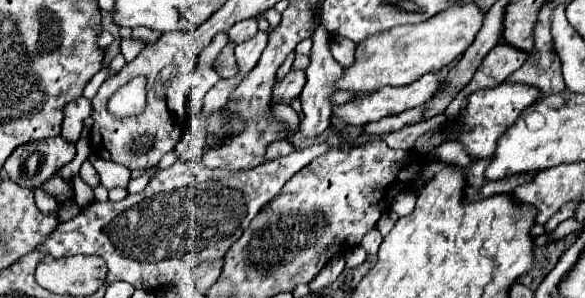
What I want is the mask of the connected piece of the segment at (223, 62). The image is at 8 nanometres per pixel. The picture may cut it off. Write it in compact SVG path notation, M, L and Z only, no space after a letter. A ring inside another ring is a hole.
M229 42L213 64L214 70L221 79L231 78L238 74L237 62L233 56L235 46L234 43Z

